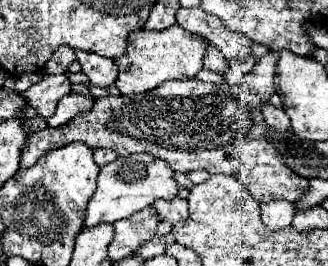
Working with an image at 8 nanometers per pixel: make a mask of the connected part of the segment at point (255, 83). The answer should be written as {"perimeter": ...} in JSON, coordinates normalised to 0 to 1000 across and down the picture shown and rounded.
{"perimeter":[[[841,195],[799,211],[768,256],[799,271],[750,278],[726,323],[689,308],[659,323],[610,301],[524,301],[439,353],[293,368],[280,414],[238,429],[220,459],[98,496],[61,617],[67,632],[91,632],[128,579],[165,556],[256,534],[274,564],[335,556],[360,586],[451,571],[506,602],[537,647],[628,639],[640,654],[713,662],[787,767],[829,752],[902,759],[933,722],[939,669],[890,647],[854,571],[817,534],[817,466],[793,421],[799,383],[817,383],[823,353],[835,353],[835,301],[793,293],[835,293],[841,226]]]}

